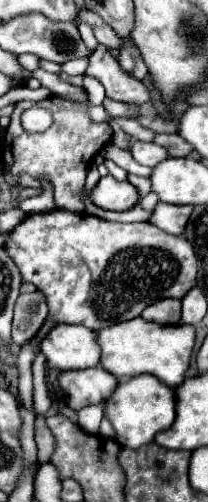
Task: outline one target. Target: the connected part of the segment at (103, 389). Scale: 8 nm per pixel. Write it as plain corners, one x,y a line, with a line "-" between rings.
96,366
86,370
62,372
60,386
68,394
68,406
80,410
84,406
104,402
110,392
114,392
114,388
118,386
118,380
104,368

